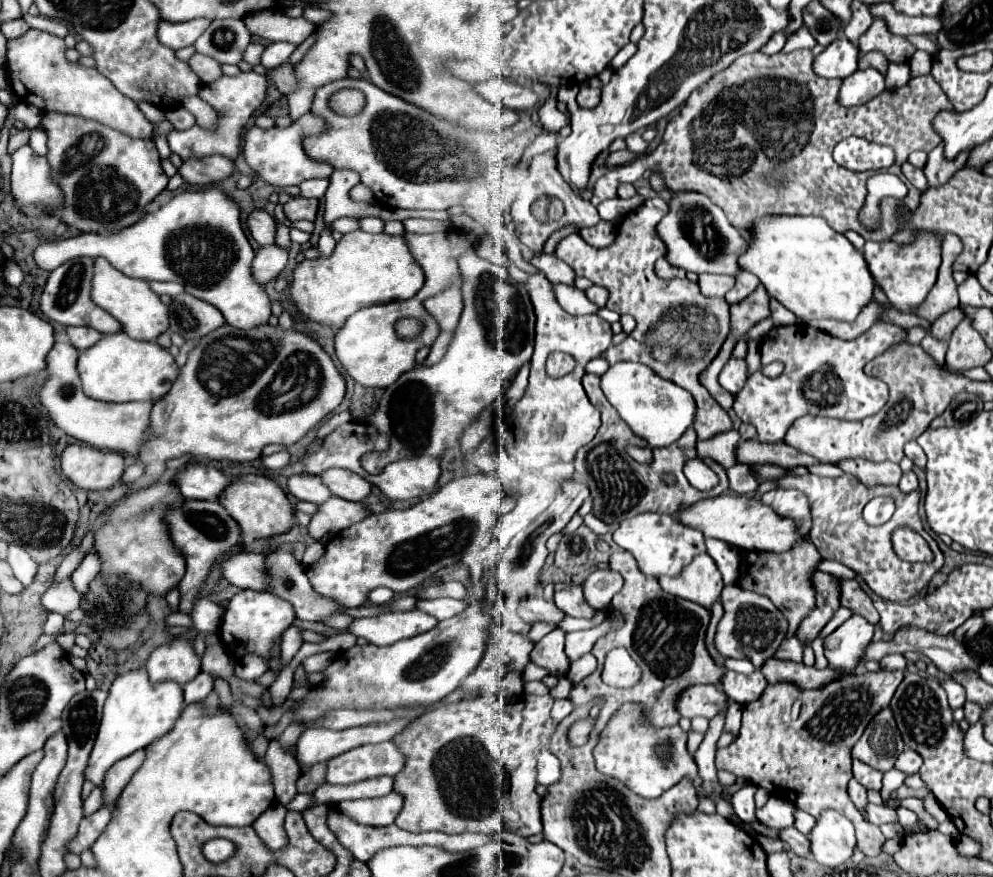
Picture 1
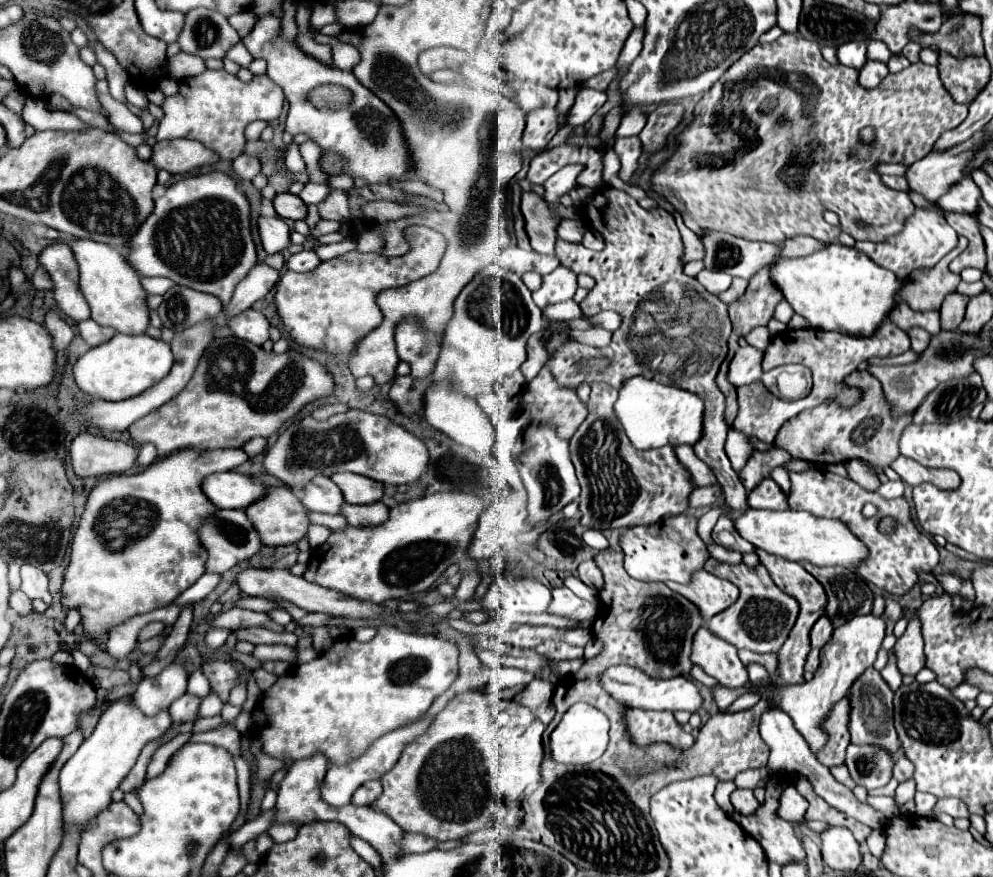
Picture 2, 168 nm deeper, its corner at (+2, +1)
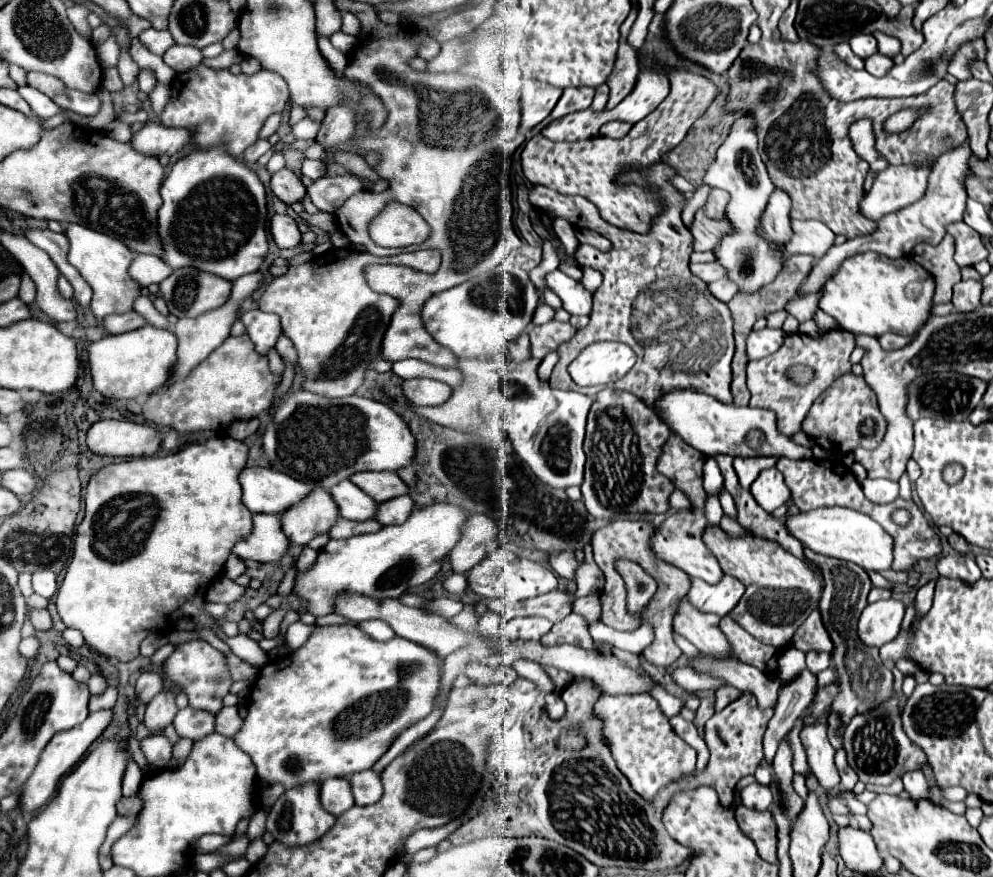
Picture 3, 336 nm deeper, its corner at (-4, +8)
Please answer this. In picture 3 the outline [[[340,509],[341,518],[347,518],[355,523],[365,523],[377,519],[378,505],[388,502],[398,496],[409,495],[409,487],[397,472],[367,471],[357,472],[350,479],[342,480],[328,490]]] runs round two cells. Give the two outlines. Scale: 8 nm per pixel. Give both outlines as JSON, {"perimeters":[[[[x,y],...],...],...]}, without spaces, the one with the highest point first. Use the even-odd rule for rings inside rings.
{"perimeters":[[[[367,471],[357,472],[349,479],[360,490],[376,500],[378,504],[388,502],[398,496],[409,495],[409,487],[397,472]]],[[[349,479],[342,480],[328,490],[340,509],[341,518],[355,523],[377,519],[378,502],[360,490]]]]}

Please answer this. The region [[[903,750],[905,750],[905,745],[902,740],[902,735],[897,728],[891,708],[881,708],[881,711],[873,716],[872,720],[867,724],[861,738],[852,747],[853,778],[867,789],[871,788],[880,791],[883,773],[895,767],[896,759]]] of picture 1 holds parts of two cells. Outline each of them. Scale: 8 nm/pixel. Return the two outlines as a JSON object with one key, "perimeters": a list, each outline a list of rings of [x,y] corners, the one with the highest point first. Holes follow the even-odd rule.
{"perimeters":[[[[890,707],[881,708],[877,715],[873,716],[861,738],[852,747],[851,755],[853,759],[861,760],[862,763],[878,769],[882,773],[892,770],[895,767],[896,759],[905,750],[902,735],[897,728],[893,712]]],[[[853,759],[852,775],[859,784],[867,789],[880,791],[882,787],[883,773],[869,764],[862,763],[861,760]]]]}

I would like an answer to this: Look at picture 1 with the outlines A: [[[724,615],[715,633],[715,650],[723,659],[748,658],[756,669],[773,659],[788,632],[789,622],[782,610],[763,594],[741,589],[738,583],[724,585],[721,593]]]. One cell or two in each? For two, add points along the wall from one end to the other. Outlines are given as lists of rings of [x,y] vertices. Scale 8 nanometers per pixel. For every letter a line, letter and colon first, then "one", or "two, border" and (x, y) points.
A: one

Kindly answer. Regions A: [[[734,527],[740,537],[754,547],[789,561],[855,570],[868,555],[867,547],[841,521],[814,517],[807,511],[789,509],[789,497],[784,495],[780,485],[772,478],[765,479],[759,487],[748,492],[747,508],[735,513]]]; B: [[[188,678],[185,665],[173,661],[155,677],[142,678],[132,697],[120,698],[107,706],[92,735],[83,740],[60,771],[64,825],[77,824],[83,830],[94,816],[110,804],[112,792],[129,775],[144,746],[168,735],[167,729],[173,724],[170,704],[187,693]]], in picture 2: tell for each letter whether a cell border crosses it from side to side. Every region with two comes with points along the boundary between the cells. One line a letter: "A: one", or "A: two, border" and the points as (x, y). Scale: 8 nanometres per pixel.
A: two, border (747, 506), (772, 510), (788, 509)
B: two, border (133, 696), (132, 699), (135, 704), (146, 714), (151, 715), (164, 707), (168, 708)

